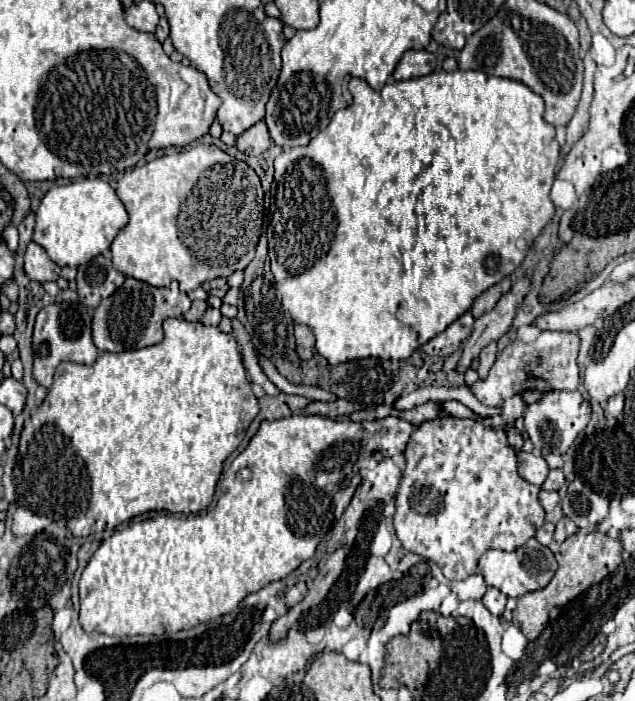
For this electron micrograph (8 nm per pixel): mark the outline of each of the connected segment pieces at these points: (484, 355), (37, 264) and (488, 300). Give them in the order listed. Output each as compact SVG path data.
M490 343L480 353L480 365L478 365L478 379L480 381L484 381L488 377L488 371L494 365L494 361L496 361L496 343Z
M30 243L28 249L26 249L26 255L24 255L24 269L26 269L26 275L32 279L32 281L38 281L38 283L46 283L46 281L56 281L60 277L60 267L48 257L48 253L36 245L36 243Z
M494 285L492 289L488 289L484 295L480 295L478 297L478 301L474 303L474 309L472 309L472 313L478 317L478 315L482 315L482 313L486 313L486 311L490 311L492 309L492 305L496 303L496 299L502 295L502 287L500 285Z

